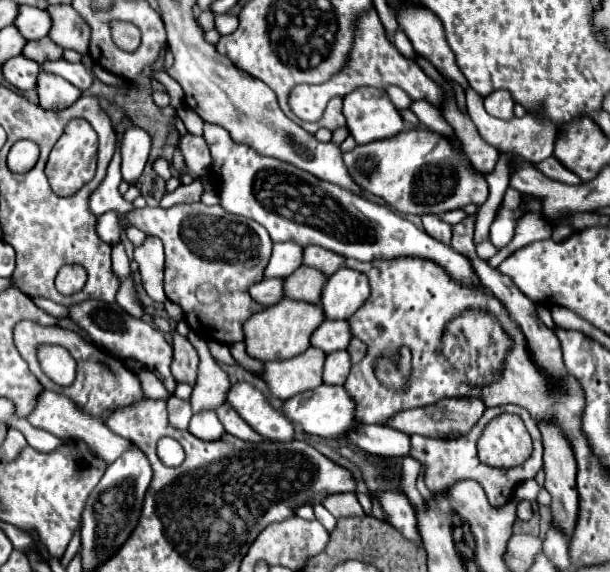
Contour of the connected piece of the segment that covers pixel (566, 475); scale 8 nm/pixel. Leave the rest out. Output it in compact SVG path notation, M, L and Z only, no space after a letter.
M541 423L539 425L541 435L543 435L543 445L545 445L545 455L543 455L543 471L545 471L545 489L551 493L551 513L553 513L553 523L559 527L559 531L563 531L567 535L567 539L571 537L571 531L575 527L575 519L577 519L577 491L575 491L575 475L577 475L577 465L575 465L575 457L573 451L567 443L567 439L563 437L563 433L559 431L559 427L551 425L551 423Z

